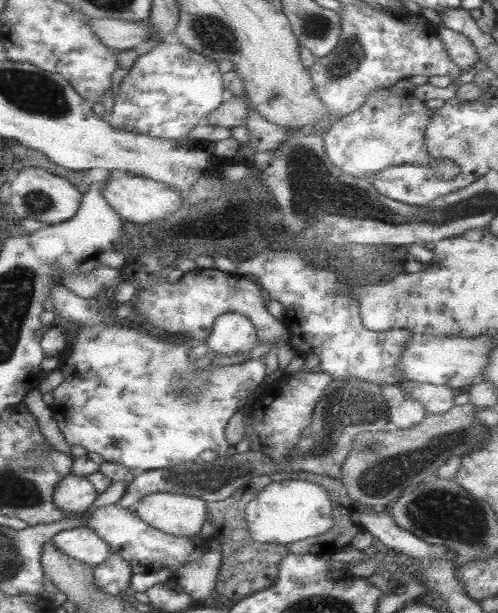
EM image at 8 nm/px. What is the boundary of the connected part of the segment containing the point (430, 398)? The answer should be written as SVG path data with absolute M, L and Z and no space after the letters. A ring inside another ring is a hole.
M400 381L395 384L404 390L404 394L412 400L420 403L426 413L440 415L448 411L454 405L451 387L430 383L414 383L411 381Z

